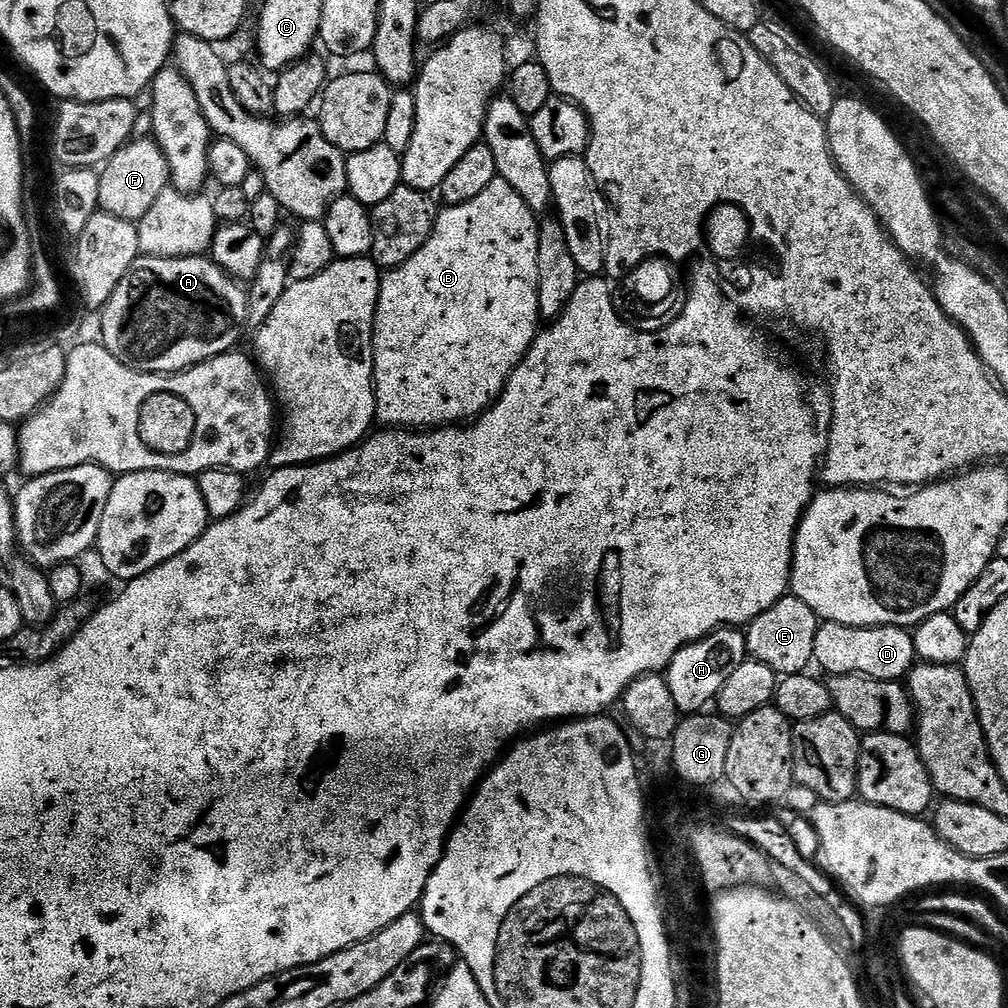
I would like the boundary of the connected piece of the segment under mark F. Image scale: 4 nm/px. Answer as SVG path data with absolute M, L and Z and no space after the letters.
M151 138L129 140L108 159L107 164L99 169L99 173L99 211L109 212L114 214L114 218L133 222L139 222L150 211L150 206L154 206L158 194L162 194L162 190L169 187L172 178L166 154L162 154L162 150Z

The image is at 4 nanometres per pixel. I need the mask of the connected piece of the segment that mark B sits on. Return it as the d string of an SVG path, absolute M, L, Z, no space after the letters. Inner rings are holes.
M497 178L470 202L450 204L436 213L434 230L426 238L426 246L414 254L402 266L385 271L380 278L380 293L376 307L376 329L372 335L372 357L374 374L372 382L376 386L376 414L381 425L405 430L431 430L459 425L461 422L475 421L476 417L489 411L502 394L510 374L522 362L530 350L542 321L538 310L538 223L537 213L522 202L522 197L510 187L510 182Z

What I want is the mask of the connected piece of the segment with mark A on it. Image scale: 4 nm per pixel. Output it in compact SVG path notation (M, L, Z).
M141 254L126 270L118 290L99 313L102 320L104 348L127 368L139 372L171 374L185 372L195 364L205 364L210 358L231 352L237 347L240 335L248 322L248 288L233 280L223 268L207 255L186 258L154 258Z

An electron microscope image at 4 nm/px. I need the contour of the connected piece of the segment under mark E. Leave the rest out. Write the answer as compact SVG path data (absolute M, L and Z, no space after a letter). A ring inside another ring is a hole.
M791 594L784 596L747 625L748 655L758 662L766 662L766 666L781 677L807 673L808 663L811 665L814 660L814 638L818 638L821 623L820 617L806 606L806 602Z

